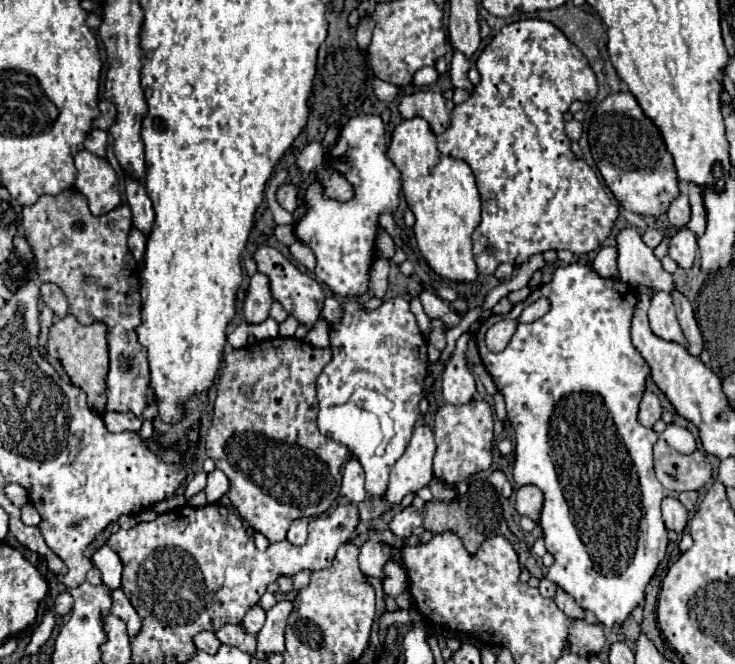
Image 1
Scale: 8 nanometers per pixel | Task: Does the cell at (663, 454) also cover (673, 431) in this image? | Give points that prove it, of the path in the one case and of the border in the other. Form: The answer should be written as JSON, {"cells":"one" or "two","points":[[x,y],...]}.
{"cells":"two","points":[[663,436],[665,441],[678,450],[678,452],[691,454],[694,450],[697,450]]}

